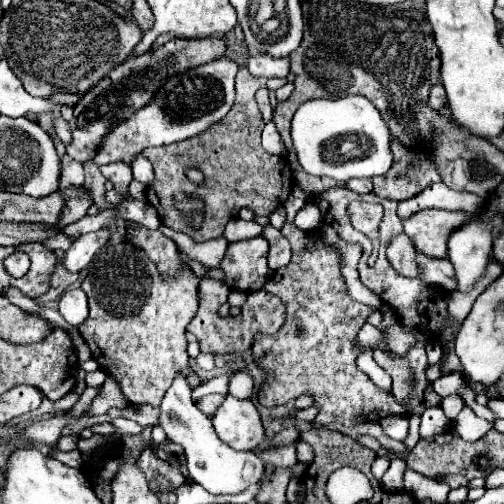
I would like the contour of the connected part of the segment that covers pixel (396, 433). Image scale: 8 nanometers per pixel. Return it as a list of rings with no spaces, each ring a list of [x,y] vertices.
[[[386,416],[380,418],[378,424],[394,440],[404,440],[408,434],[408,416]]]

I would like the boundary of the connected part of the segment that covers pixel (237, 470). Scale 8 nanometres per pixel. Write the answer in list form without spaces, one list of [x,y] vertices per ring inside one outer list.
[[[176,376],[172,386],[162,398],[162,414],[160,414],[160,426],[164,428],[166,436],[180,444],[184,448],[186,466],[190,472],[190,480],[200,484],[210,494],[240,494],[244,492],[252,482],[262,478],[264,464],[254,452],[238,452],[224,444],[214,428],[210,418],[192,402],[190,398],[192,388],[188,386],[188,380],[184,376]]]

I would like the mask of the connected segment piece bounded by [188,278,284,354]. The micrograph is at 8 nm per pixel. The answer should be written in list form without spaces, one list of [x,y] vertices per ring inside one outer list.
[[[202,278],[200,280],[200,290],[198,290],[200,308],[198,308],[196,316],[192,318],[192,322],[188,324],[188,332],[194,334],[200,342],[200,352],[210,352],[210,354],[244,352],[244,350],[250,348],[256,332],[274,334],[284,322],[284,304],[274,294],[268,294],[266,290],[248,294],[248,300],[244,304],[244,314],[222,318],[218,314],[218,308],[227,302],[229,291],[230,288],[223,281],[212,280],[212,278]]]

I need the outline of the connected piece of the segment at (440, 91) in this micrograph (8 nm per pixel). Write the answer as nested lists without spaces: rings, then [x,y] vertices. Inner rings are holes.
[[[441,84],[435,85],[431,88],[430,93],[429,105],[437,111],[444,109],[446,105],[446,92],[444,87]]]

